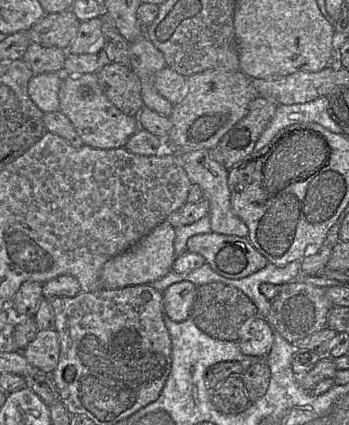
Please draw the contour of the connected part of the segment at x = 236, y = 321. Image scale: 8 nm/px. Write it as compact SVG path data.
M221 282L197 286L190 317L206 334L225 341L237 341L244 323L257 315L257 307L241 290Z

